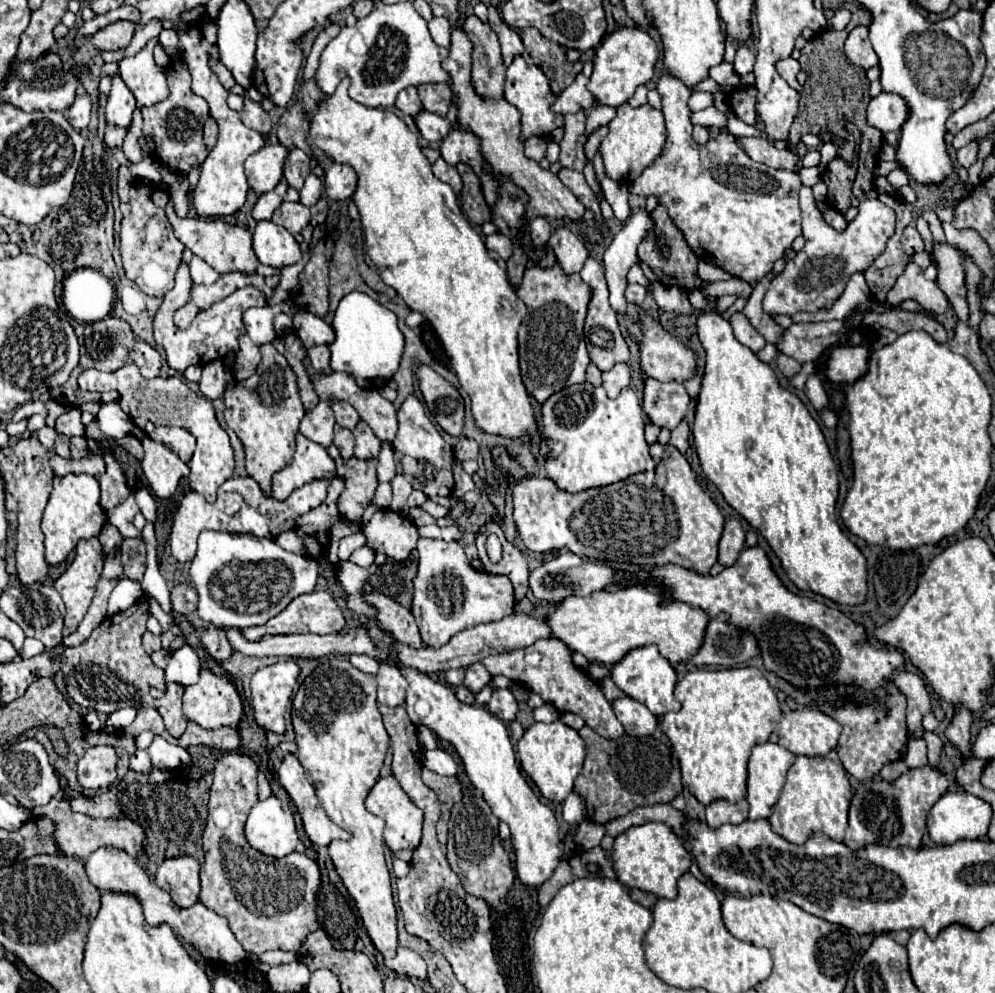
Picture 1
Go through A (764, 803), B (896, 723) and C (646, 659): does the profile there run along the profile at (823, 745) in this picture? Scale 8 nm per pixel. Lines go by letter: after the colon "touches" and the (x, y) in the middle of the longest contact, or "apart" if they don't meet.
A: touches (786, 749)
B: touches (836, 722)
C: apart

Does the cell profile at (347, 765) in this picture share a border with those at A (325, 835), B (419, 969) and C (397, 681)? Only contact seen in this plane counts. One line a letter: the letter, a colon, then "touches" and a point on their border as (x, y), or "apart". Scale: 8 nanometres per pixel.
A: touches (321, 806)
B: touches (394, 955)
C: touches (376, 689)

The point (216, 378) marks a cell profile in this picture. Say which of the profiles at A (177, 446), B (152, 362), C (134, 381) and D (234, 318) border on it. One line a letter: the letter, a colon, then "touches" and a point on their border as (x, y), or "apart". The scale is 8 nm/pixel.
A: apart
B: apart
C: touches (206, 397)
D: touches (213, 360)

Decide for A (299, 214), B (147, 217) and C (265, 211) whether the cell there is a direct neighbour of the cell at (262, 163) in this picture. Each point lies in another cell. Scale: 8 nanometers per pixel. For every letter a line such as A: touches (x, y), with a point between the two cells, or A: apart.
A: apart
B: apart
C: touches (273, 188)

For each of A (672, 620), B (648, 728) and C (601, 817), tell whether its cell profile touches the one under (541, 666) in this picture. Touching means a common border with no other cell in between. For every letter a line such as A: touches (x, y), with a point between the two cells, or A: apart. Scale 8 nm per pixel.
A: touches (562, 642)
B: touches (617, 718)
C: touches (600, 734)

